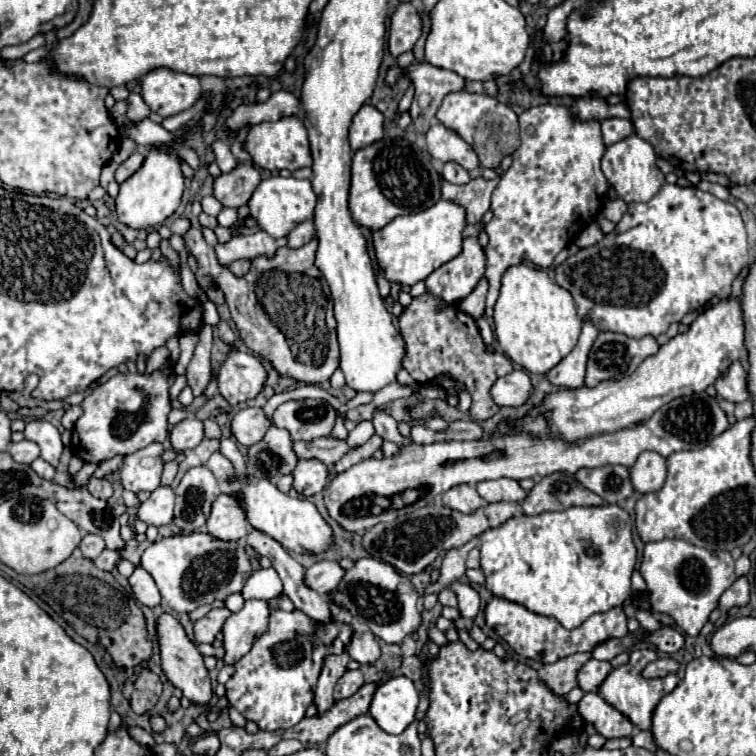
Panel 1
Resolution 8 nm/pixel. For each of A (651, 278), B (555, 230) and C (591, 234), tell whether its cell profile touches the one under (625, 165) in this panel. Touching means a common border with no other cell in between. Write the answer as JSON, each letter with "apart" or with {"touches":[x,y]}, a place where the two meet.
{"A":{"touches":[650,198]},"B":{"touches":[601,169]},"C":"apart"}

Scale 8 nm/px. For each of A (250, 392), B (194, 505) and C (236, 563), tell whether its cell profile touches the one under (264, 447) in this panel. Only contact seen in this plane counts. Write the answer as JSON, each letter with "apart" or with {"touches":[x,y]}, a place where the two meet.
{"A":"apart","B":"apart","C":"apart"}

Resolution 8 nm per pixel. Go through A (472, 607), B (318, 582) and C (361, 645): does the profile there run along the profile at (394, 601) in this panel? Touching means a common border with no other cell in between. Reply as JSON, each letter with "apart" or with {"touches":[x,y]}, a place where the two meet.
{"A":"apart","B":{"touches":[339,582]},"C":{"touches":[374,635]}}

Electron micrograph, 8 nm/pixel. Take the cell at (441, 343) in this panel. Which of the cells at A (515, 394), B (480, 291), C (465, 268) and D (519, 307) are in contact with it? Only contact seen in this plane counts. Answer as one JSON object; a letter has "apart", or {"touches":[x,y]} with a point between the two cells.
{"A":{"touches":[491,387]},"B":{"touches":[466,312]},"C":{"touches":[441,301]},"D":{"touches":[506,355]}}

